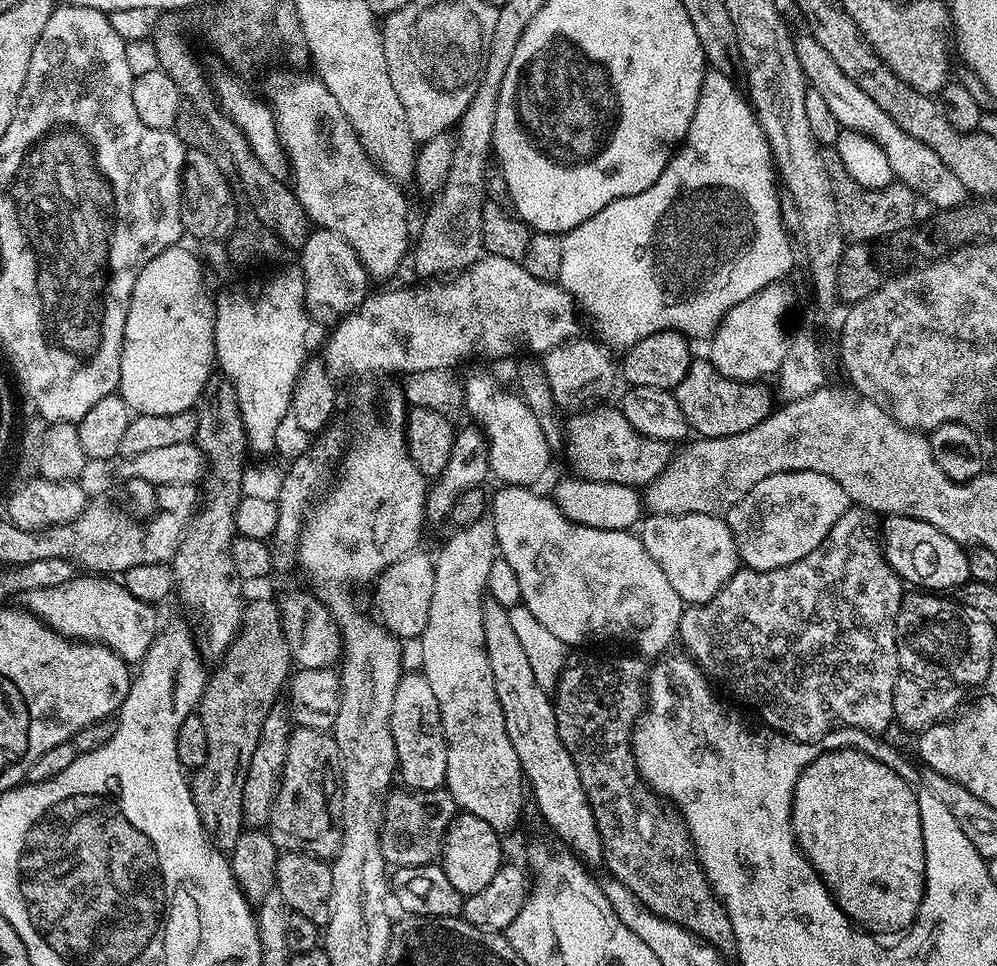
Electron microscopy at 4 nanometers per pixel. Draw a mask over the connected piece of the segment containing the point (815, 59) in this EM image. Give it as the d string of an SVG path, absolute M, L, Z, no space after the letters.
M797 35L794 43L796 57L804 71L805 81L810 85L811 91L822 94L834 118L838 118L841 129L860 132L863 136L870 137L880 147L882 154L886 154L886 162L890 162L893 177L921 197L928 196L929 202L934 206L933 209L958 208L965 203L964 186L962 182L958 182L954 172L946 166L946 162L942 162L942 158L938 158L938 154L934 154L930 146L918 142L918 138L910 138L910 134L906 134L906 130L902 130L894 122L894 118L890 118L890 114L886 114L886 110L882 110L882 106L878 106L878 102L874 102L858 86L858 82L846 78L846 74L842 74L834 58L826 54L826 49L813 36Z

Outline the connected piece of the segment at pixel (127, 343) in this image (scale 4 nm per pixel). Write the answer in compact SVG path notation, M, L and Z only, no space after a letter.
M185 246L162 250L138 274L126 314L124 345L120 359L118 395L133 413L142 415L176 415L195 409L204 394L206 382L214 374L216 364L216 310L209 285L204 282L200 257Z

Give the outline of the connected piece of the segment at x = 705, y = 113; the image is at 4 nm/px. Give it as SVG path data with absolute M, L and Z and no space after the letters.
M715 70L705 71L698 106L694 110L694 118L690 122L690 130L685 134L678 151L668 161L666 170L662 170L658 182L654 182L654 186L642 190L642 194L630 194L626 198L618 198L614 202L610 202L610 206L598 210L598 214L594 214L594 218L590 218L586 222L582 222L582 226L563 233L562 274L558 283L561 288L565 288L572 295L573 301L579 305L585 317L588 315L594 323L600 324L596 328L597 334L595 333L595 335L609 349L627 350L638 342L642 342L642 338L650 338L650 334L659 332L682 332L689 338L711 337L729 310L738 306L738 302L746 302L746 298L758 294L763 288L783 281L784 275L794 263L791 242L780 217L781 197L778 193L776 194L776 188L778 192L778 176L772 163L772 151L768 145L768 139L765 138L764 132L756 120L756 113L752 111L751 103L741 89L740 92L736 89L736 84L730 78L729 73Z

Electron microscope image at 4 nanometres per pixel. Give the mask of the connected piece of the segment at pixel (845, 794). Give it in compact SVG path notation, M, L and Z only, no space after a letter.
M841 746L835 750L821 751L800 771L800 776L796 779L792 795L792 832L796 836L796 845L804 853L804 857L812 863L814 870L836 899L836 904L848 915L848 919L853 924L872 934L881 934L880 932L900 934L911 928L912 923L916 920L918 910L922 906L924 879L926 878L926 850L922 834L922 814L918 810L915 787L906 783L890 765L878 762L873 756L868 756L864 752L859 752L855 746Z

